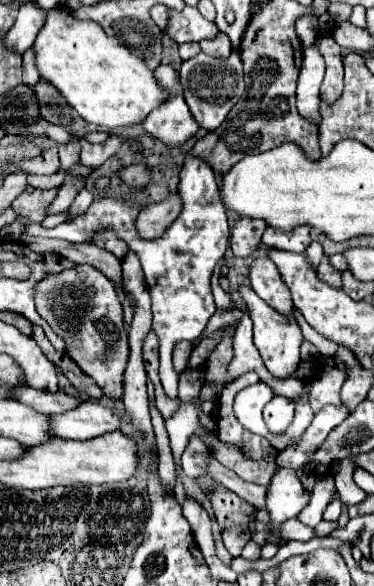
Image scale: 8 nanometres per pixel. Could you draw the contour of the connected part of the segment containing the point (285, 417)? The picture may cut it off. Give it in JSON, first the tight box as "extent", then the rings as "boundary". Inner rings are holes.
{"extent":[263,397,295,433],"boundary":[[[275,397],[263,407],[263,419],[273,433],[283,433],[287,425],[293,421],[295,403],[287,397]]]}

